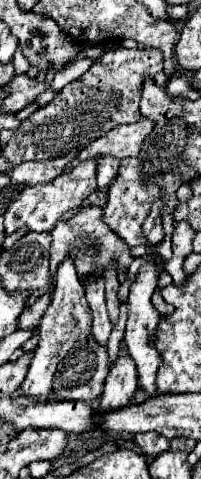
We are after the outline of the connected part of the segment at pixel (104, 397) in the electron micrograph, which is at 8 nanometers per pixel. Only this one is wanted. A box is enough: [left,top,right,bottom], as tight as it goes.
[99,342,137,414]

